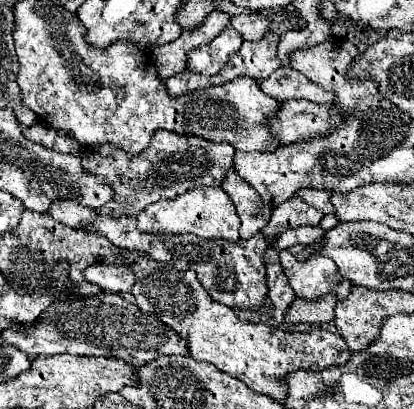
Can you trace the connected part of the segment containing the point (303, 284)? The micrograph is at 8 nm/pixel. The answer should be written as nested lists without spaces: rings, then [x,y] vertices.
[[[282,249],[280,251],[280,263],[282,263],[282,267],[290,279],[290,285],[294,289],[296,297],[300,297],[300,299],[316,299],[316,297],[322,297],[326,293],[332,293],[338,299],[344,299],[350,293],[352,285],[348,281],[344,281],[344,277],[340,277],[336,265],[324,255],[312,255],[304,263],[298,263],[288,249]]]

